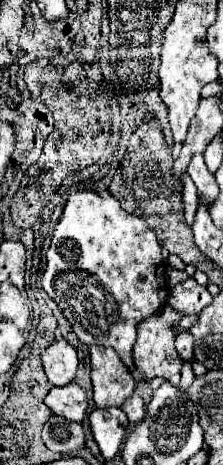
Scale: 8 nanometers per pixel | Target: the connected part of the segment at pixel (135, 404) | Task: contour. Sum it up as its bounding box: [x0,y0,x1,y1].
[120,394,146,424]

